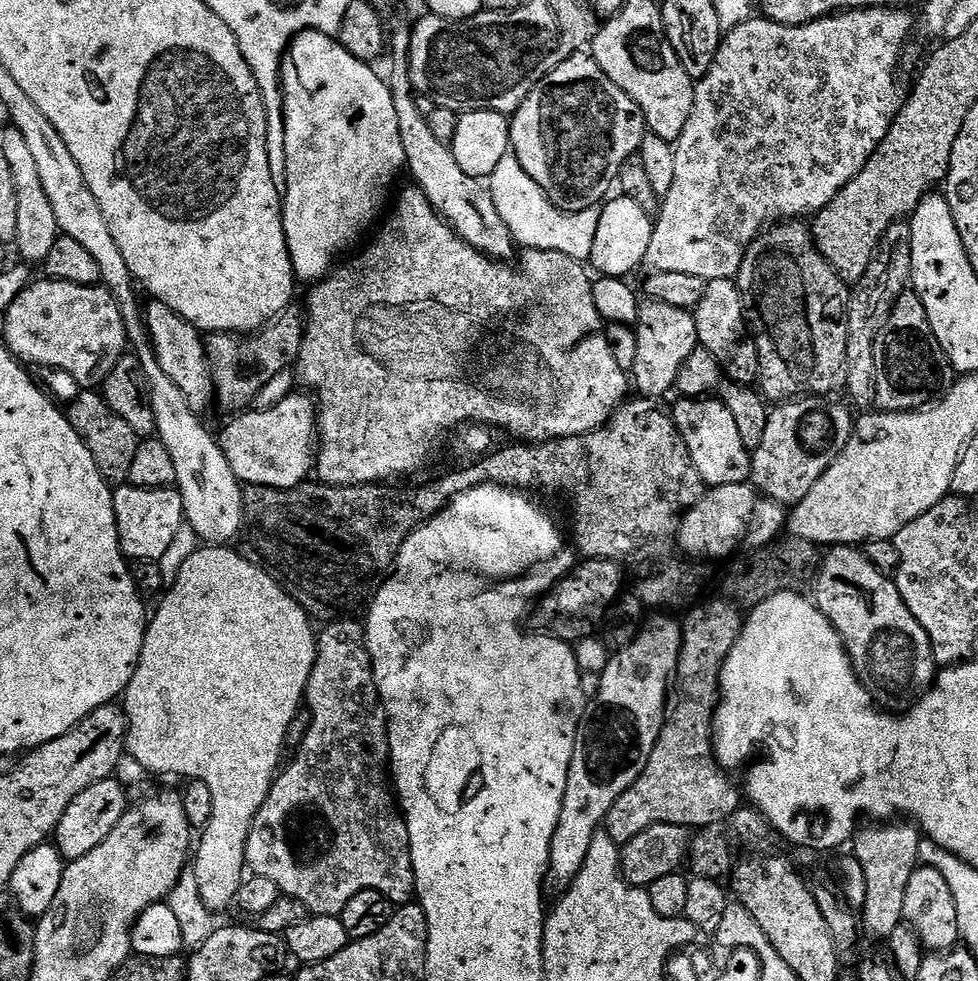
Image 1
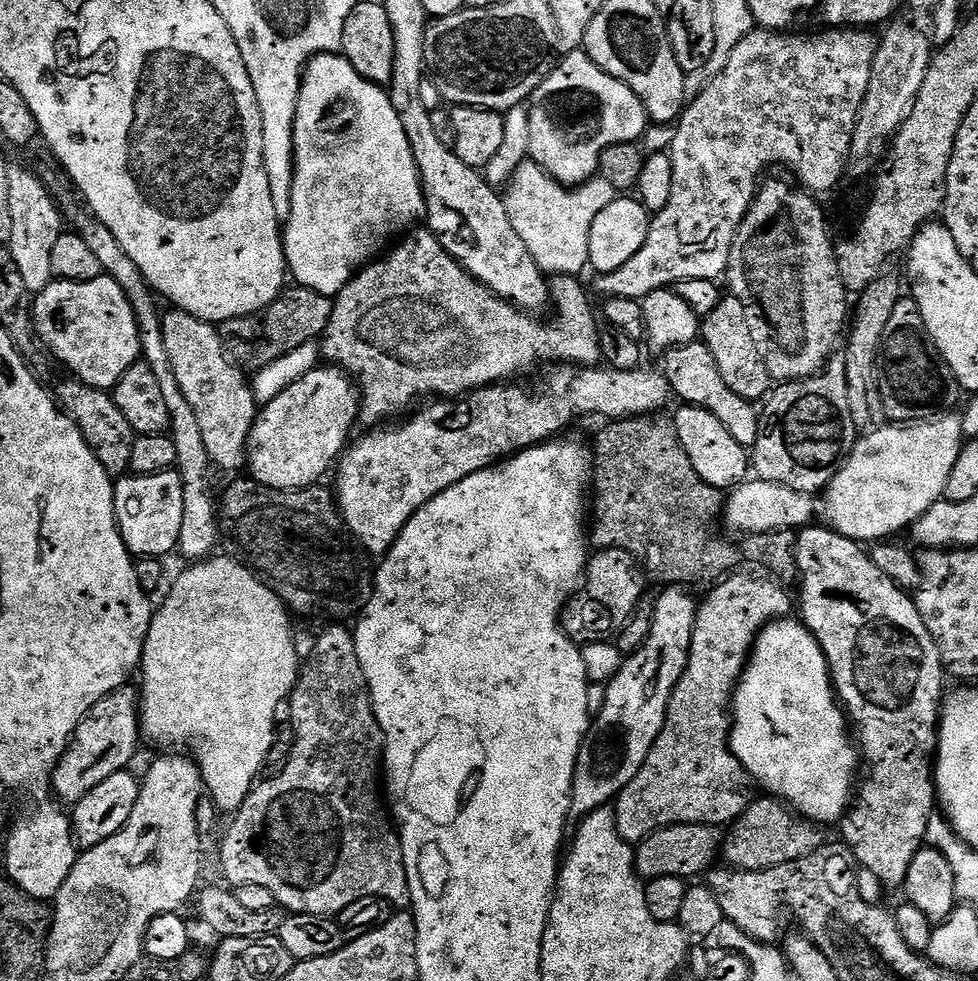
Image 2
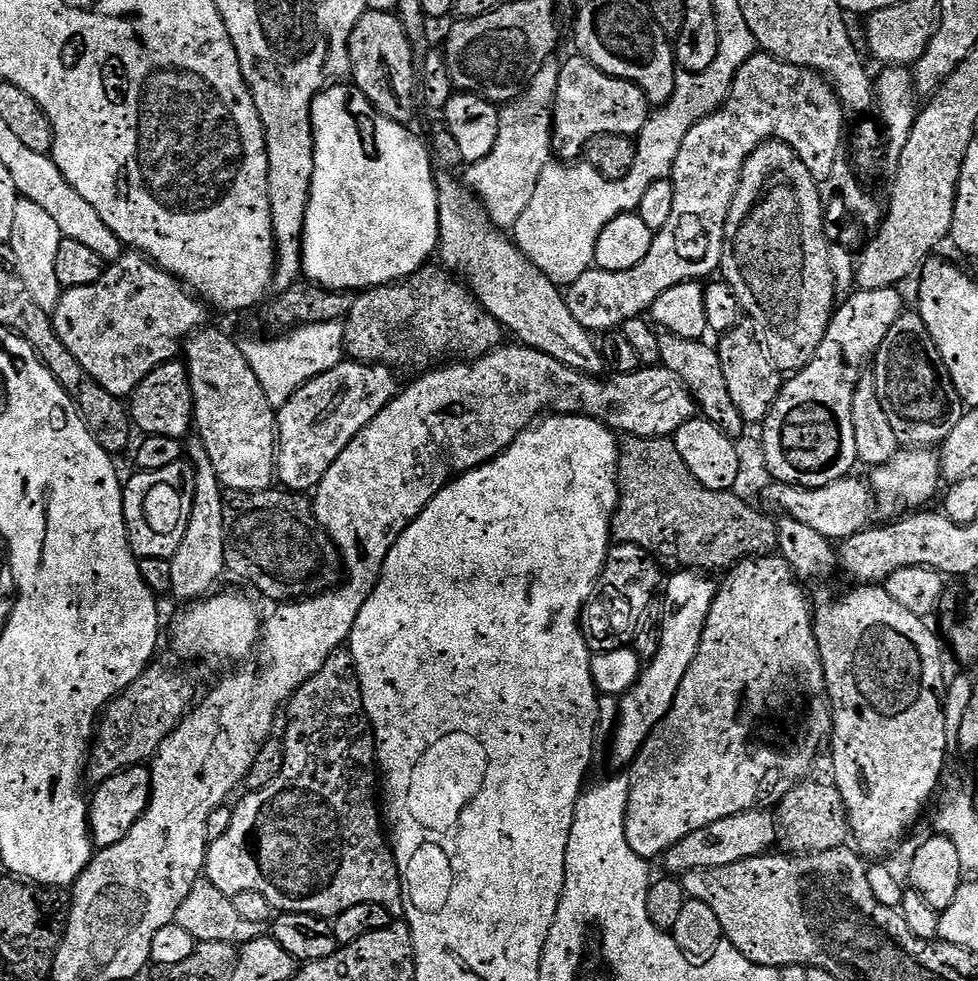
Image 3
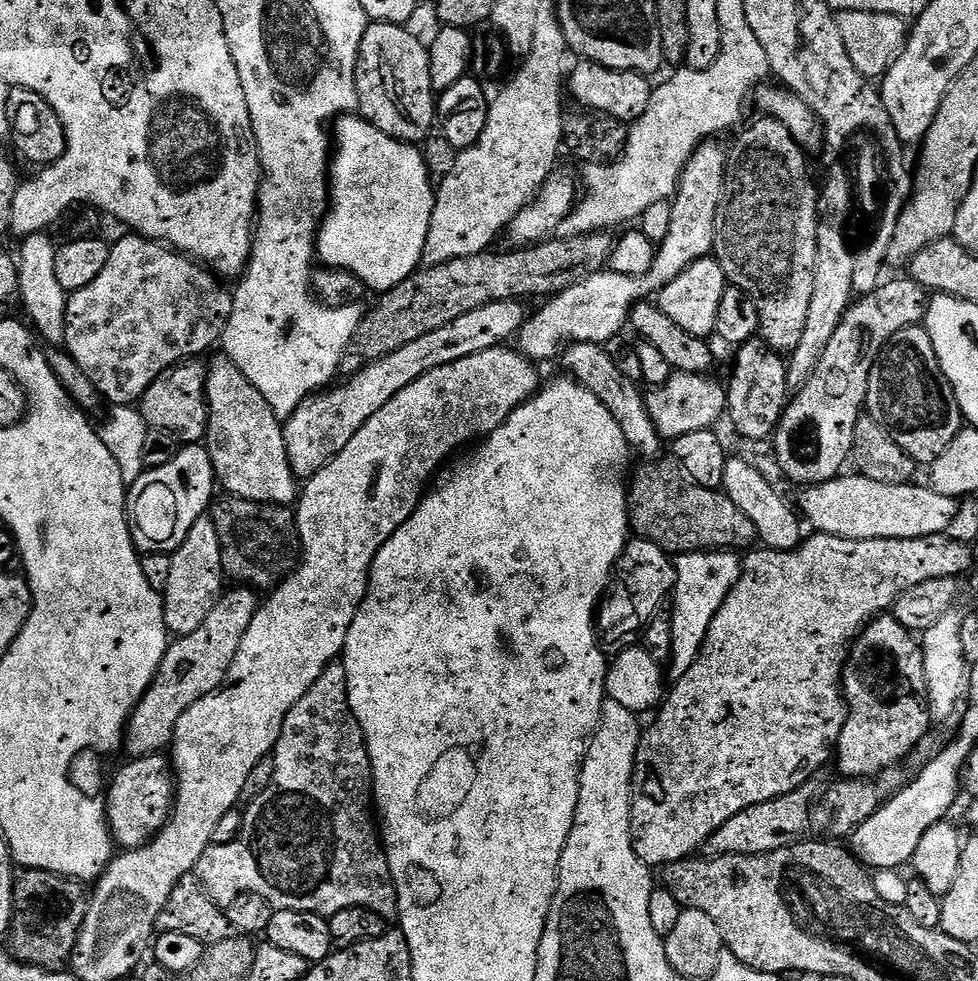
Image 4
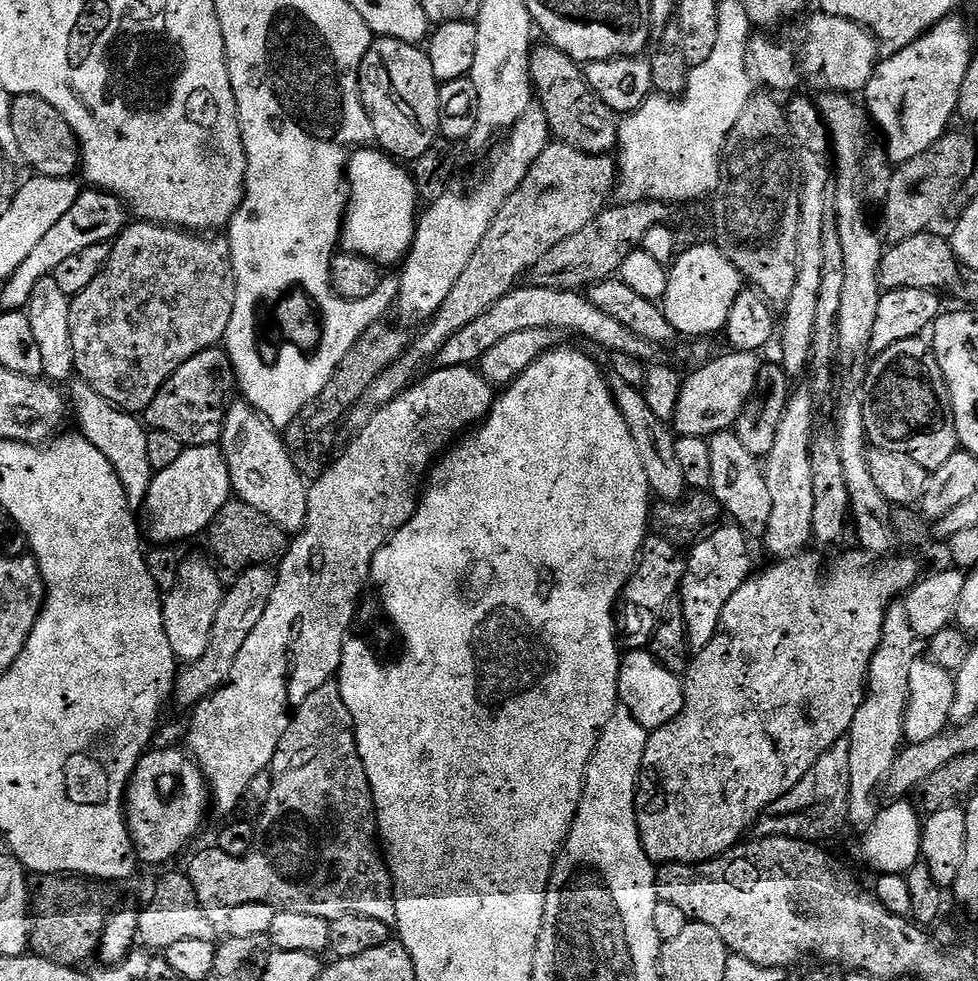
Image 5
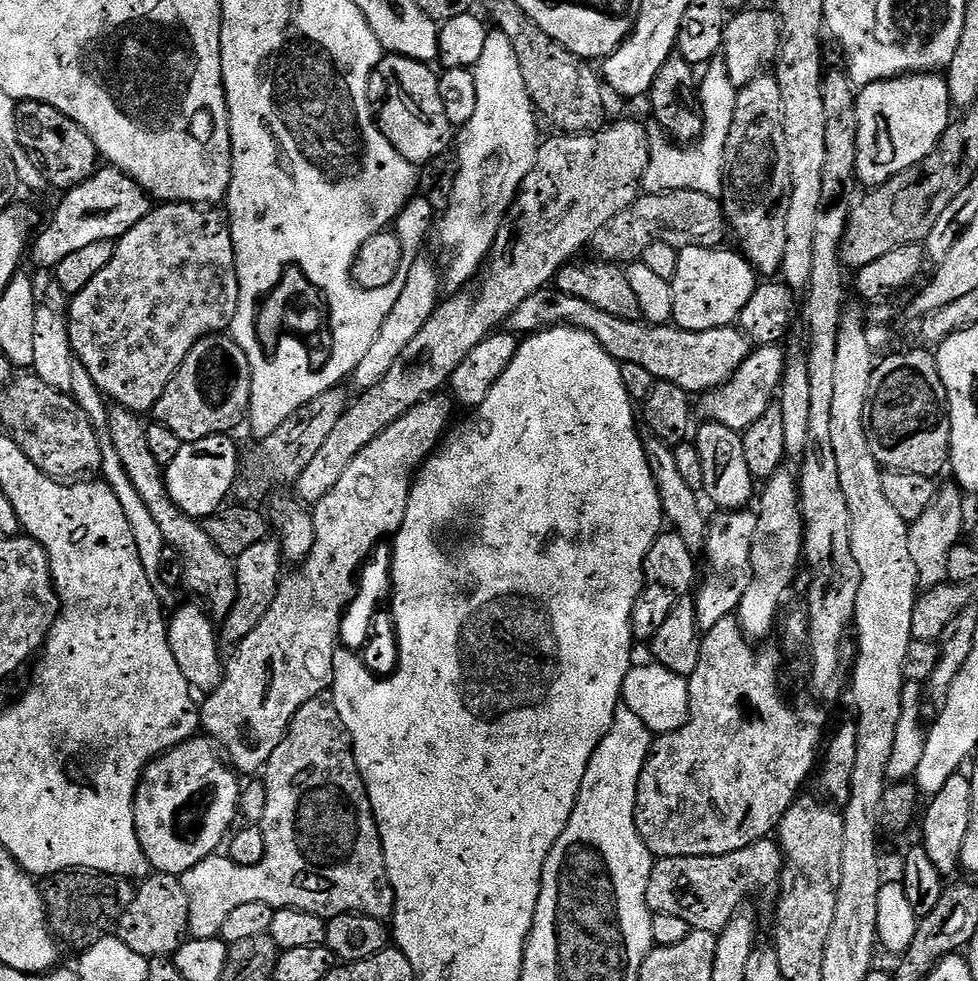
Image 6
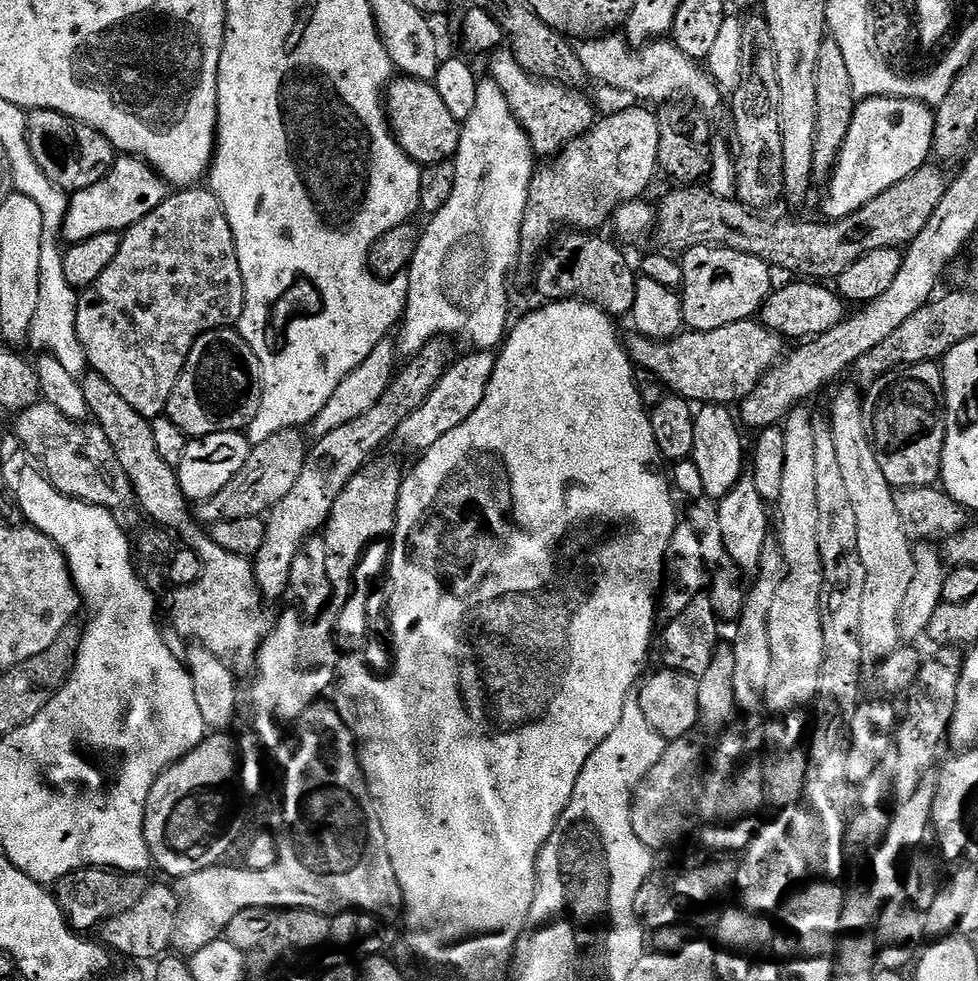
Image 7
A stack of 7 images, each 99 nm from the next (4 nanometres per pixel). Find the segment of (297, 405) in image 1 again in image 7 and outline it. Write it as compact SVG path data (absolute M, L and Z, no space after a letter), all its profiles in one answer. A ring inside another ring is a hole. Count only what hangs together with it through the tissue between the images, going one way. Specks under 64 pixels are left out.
M755 319L734 322L718 330L684 330L671 340L651 340L632 334L629 340L627 337L626 347L628 357L637 369L645 368L658 374L669 393L700 406L732 406L744 400L758 386L763 376L780 363L786 352L785 341L777 332L771 332Z

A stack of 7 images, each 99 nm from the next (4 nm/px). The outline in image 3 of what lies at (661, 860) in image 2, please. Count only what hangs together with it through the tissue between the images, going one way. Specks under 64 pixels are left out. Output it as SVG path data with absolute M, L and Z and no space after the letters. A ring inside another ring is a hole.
M759 807L749 812L734 814L730 818L722 818L722 822L710 822L710 826L702 826L702 830L694 830L694 834L686 834L680 842L674 842L670 850L662 857L665 873L673 877L683 877L690 870L714 870L718 866L730 866L734 862L742 862L746 858L765 855L771 844L778 840L776 817L771 811Z

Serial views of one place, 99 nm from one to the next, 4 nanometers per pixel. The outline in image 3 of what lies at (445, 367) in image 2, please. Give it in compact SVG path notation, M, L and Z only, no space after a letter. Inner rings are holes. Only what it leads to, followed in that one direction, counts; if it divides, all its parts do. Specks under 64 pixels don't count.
M425 266L425 267L421 268L420 271L417 272L415 276L409 276L407 280L401 280L399 282L393 282L391 284L384 284L380 288L369 288L367 290L361 291L359 293L359 295L357 295L355 297L355 299L353 299L352 309L349 310L346 319L343 321L343 326L344 326L344 350L345 350L345 353L347 353L347 355L349 357L351 357L351 359L353 359L357 362L375 362L377 364L387 364L388 367L393 369L393 370L401 370L400 368L420 368L420 367L421 367L420 369L423 369L425 366L432 366L432 365L435 365L437 362L440 362L440 361L435 362L435 360L440 360L440 359L443 358L443 356L452 356L452 357L448 357L448 358L459 357L459 356L456 356L456 355L459 354L459 352L461 352L461 354L464 355L464 356L461 356L461 357L464 357L464 358L475 358L475 357L478 357L478 356L483 356L485 352L492 351L493 348L497 347L497 345L499 345L501 343L500 335L502 335L502 329L500 327L500 324L498 323L498 321L495 320L495 318L492 315L490 315L490 313L488 313L486 311L486 309L483 306L480 305L480 301L477 300L476 297L472 295L471 291L469 291L469 289L467 287L465 287L465 285L463 283L460 283L461 285L460 284L455 284L455 282L452 281L451 278L447 276L447 274L449 275L449 273L447 271L445 271L445 269L443 267L440 267L441 269L440 268L431 268L431 267L432 266Z

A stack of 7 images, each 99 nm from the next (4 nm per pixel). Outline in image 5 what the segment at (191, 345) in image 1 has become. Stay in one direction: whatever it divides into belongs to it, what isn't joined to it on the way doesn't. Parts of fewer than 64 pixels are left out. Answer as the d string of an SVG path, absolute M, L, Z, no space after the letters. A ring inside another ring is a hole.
M247 400L237 401L228 405L218 445L224 451L230 470L232 491L242 503L266 514L285 534L301 532L306 522L309 485L300 477L283 435Z

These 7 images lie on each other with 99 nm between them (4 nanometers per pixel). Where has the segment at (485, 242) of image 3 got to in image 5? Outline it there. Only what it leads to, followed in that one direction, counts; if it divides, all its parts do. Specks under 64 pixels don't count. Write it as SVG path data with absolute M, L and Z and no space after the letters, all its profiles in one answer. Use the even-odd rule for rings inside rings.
M609 375L607 381L622 418L626 418L626 426L630 426L630 438L634 438L634 446L638 446L638 458L642 458L642 470L646 470L651 495L655 499L657 496L657 501L660 502L683 501L686 485L682 478L682 465L678 462L677 437L673 429L665 420L654 415L641 389L630 386L623 378L613 375Z

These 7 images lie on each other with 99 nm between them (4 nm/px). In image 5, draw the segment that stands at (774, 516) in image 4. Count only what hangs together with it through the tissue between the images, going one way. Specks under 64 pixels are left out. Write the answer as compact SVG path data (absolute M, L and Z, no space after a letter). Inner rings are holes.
M735 431L717 432L710 440L711 495L725 513L733 516L735 523L749 537L759 537L770 522L770 489L766 486L761 461L742 442L738 442Z

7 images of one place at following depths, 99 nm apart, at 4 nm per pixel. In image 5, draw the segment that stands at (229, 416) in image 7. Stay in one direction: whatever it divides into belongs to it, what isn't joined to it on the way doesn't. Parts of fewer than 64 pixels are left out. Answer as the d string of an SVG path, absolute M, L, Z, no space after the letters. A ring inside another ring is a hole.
M220 346L207 348L202 350L202 354L194 354L190 362L182 362L182 366L174 370L172 377L162 386L162 390L158 390L154 402L150 402L148 409L143 412L143 423L151 430L166 430L166 434L174 434L178 442L182 442L189 448L207 444L219 445L220 435L224 429L224 416L228 413L230 403L228 395L234 392L236 387L236 371L227 351Z

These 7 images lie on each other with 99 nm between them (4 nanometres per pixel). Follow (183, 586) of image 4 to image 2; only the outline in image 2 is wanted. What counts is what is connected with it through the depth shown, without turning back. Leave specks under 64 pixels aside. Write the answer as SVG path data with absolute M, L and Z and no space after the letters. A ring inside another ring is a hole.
M148 328L141 329L140 332L140 355L142 357L143 363L146 363L150 366L150 370L154 370L154 378L158 378L158 386L162 389L162 398L166 402L166 410L170 410L170 418L172 419L172 427L170 429L170 435L172 437L172 441L174 442L174 446L178 450L178 458L176 459L176 468L180 473L180 481L184 483L184 505L182 506L182 530L180 531L180 543L178 545L179 555L184 555L188 562L199 562L201 560L209 559L217 551L216 543L221 543L222 540L222 528L218 523L218 508L214 503L214 496L212 500L212 472L214 473L214 465L212 463L212 459L210 458L210 454L206 454L206 442L202 442L202 426L198 426L198 418L194 415L194 410L190 407L190 402L186 402L186 394L182 394L182 386L178 386L178 378L174 378L174 370L170 366L170 358L166 354L166 342L162 338L162 332L158 328L152 328L152 330L148 330Z

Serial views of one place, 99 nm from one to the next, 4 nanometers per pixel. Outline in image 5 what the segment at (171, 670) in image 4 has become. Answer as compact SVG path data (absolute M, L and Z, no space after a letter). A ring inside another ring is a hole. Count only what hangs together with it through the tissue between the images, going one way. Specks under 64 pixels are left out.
M268 566L245 568L233 584L227 585L224 601L218 610L218 618L214 618L214 630L210 638L210 646L206 654L197 660L189 660L177 671L175 703L180 703L187 710L195 709L201 700L205 700L211 692L216 692L230 678L230 670L234 670L234 658L238 658L238 650L246 643L246 638L258 626L262 614L266 614L266 606L270 606L270 594L274 594L277 573Z

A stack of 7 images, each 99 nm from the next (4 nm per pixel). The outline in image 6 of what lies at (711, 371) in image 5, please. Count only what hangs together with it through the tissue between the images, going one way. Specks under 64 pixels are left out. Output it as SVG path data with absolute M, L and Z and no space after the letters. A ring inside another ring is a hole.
M765 344L749 351L746 362L738 366L736 373L725 384L711 388L699 397L699 415L701 412L705 421L721 424L741 434L754 426L754 422L758 422L758 418L762 418L762 414L766 414L766 410L777 399L780 384L784 380L786 352L782 349L774 344Z

